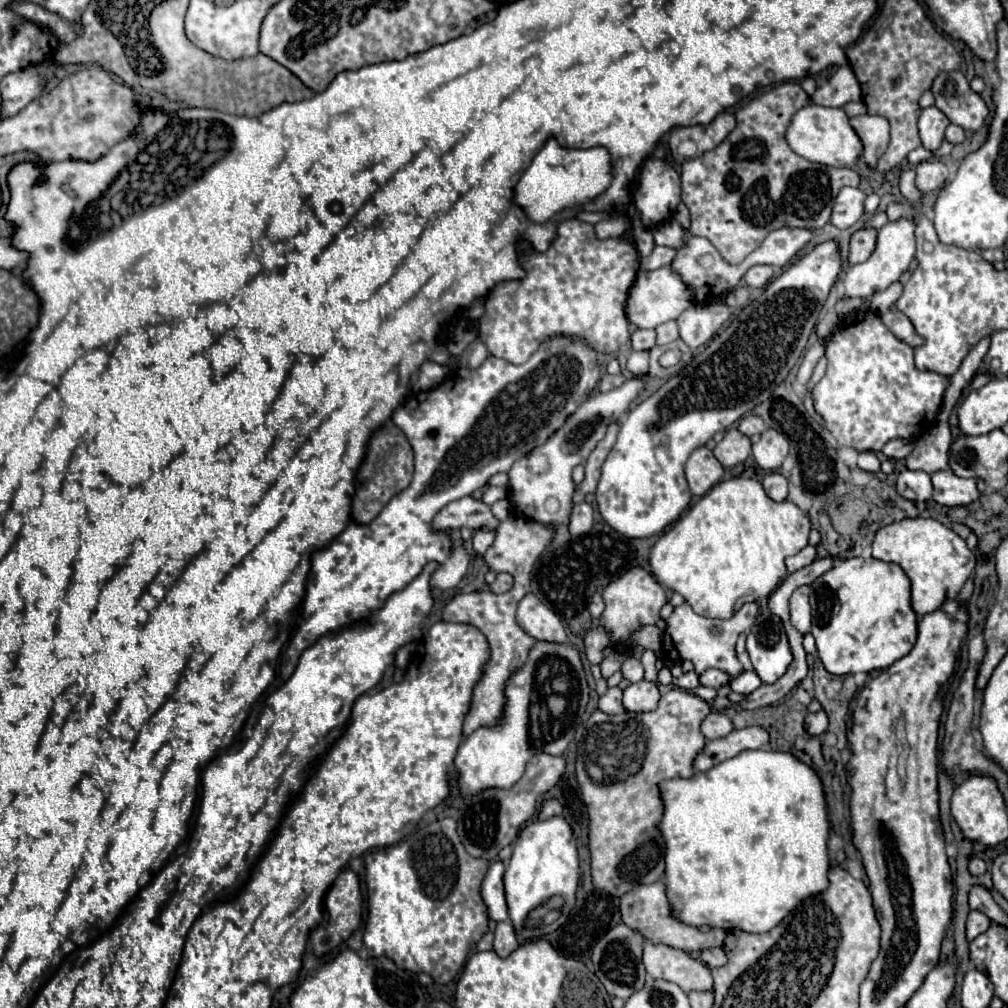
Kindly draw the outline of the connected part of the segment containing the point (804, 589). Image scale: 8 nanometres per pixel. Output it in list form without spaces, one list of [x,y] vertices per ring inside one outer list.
[[[801,586],[791,596],[791,624],[807,634],[811,630],[811,606],[809,606],[809,586]]]

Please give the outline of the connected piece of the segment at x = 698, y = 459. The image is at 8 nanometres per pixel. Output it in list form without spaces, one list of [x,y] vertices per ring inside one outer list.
[[[697,448],[691,452],[689,460],[685,462],[685,476],[689,482],[689,490],[695,496],[703,496],[723,478],[723,466],[713,456],[709,448]]]

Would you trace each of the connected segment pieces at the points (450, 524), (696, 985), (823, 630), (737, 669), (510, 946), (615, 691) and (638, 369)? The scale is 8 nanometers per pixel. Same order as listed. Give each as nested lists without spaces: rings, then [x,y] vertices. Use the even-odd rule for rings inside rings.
[[[471,496],[459,498],[451,504],[447,504],[435,518],[433,518],[433,530],[453,530],[467,526],[471,530],[477,530],[481,526],[497,528],[497,518],[491,514],[491,508],[483,504],[481,500],[475,500]]]
[[[645,942],[643,964],[649,976],[655,980],[675,982],[685,994],[713,990],[709,968],[703,962],[691,958],[687,952]]]
[[[875,558],[839,560],[811,584],[813,630],[827,672],[845,676],[891,666],[909,654],[917,640],[917,614],[911,608],[911,580],[901,566]]]
[[[685,602],[683,606],[677,606],[671,618],[667,620],[667,628],[663,634],[663,652],[673,662],[691,660],[697,674],[703,674],[709,668],[719,668],[719,670],[729,672],[731,676],[739,676],[743,672],[743,664],[735,656],[735,642],[741,632],[753,626],[757,614],[759,614],[759,608],[755,602],[745,604],[729,620],[715,620],[715,632],[713,632],[713,620],[695,614],[693,608]]]
[[[509,920],[505,922],[497,922],[497,930],[495,930],[495,942],[493,942],[493,950],[501,956],[507,958],[513,950],[517,950],[519,940],[513,932],[513,924]]]
[[[609,688],[607,694],[603,698],[599,698],[599,710],[605,712],[605,714],[609,714],[609,716],[625,712],[625,708],[621,704],[621,698],[623,698],[621,688]]]
[[[633,352],[627,360],[627,370],[633,376],[645,376],[649,368],[649,354],[647,352]]]

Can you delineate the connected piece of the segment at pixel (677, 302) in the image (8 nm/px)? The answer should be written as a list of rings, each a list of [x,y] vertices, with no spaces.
[[[667,264],[657,270],[651,270],[651,272],[645,272],[645,270],[637,272],[635,284],[629,290],[629,300],[627,300],[625,312],[627,312],[629,322],[633,322],[637,328],[657,328],[663,322],[677,320],[679,314],[693,304],[695,304],[695,298],[693,298],[691,290],[681,280],[681,276],[671,268],[671,264]]]

